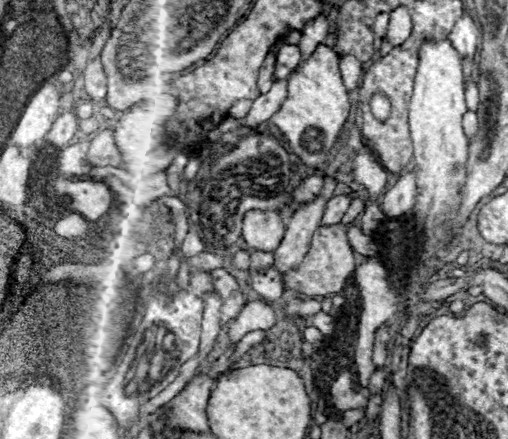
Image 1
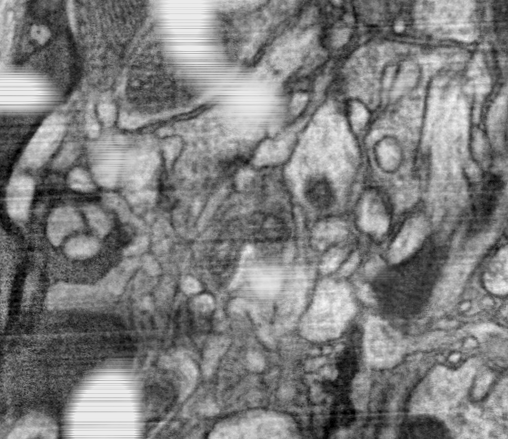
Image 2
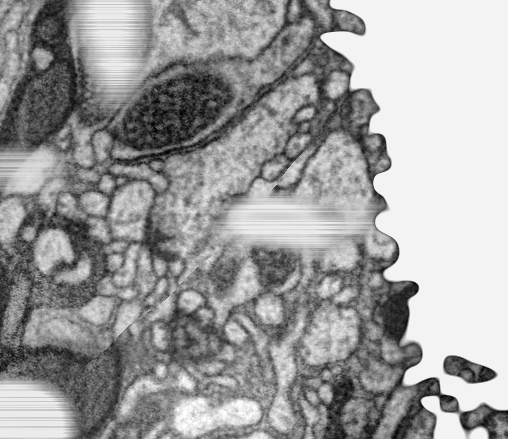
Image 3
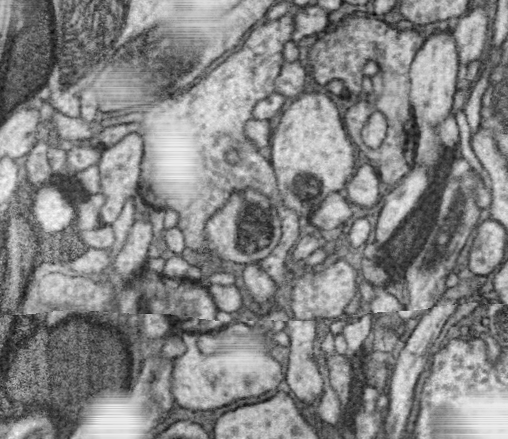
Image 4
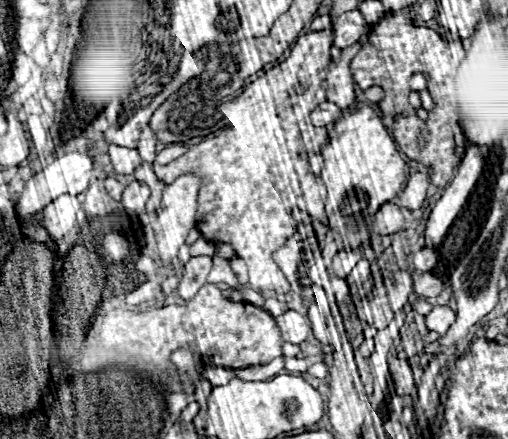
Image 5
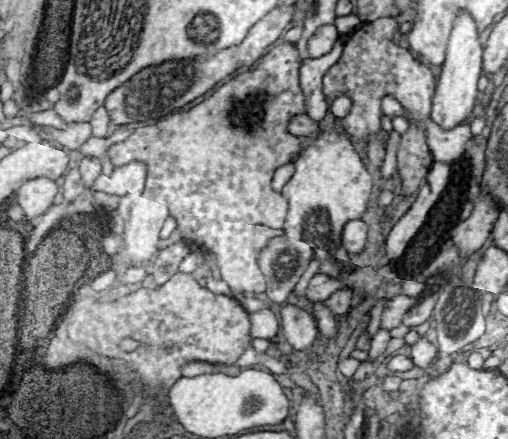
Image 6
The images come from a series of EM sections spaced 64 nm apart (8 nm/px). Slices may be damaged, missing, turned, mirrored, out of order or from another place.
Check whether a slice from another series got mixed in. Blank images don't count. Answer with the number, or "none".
none

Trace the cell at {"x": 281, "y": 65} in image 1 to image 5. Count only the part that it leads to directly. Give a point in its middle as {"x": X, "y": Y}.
{"x": 341, "y": 85}

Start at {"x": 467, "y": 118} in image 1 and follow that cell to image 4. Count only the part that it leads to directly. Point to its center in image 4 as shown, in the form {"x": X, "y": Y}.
{"x": 448, "y": 132}

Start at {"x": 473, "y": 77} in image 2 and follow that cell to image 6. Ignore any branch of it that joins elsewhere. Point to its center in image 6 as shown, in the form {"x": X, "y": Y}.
{"x": 503, "y": 43}

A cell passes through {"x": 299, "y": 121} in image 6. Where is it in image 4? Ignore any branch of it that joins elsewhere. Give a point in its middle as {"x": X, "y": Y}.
{"x": 268, "y": 108}

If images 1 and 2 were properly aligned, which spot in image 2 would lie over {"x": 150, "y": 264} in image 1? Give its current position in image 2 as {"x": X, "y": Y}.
{"x": 151, "y": 303}

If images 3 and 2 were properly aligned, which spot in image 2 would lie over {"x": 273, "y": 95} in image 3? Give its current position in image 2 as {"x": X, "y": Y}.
{"x": 273, "y": 54}

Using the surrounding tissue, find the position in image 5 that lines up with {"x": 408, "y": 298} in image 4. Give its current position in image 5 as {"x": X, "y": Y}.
{"x": 457, "y": 303}

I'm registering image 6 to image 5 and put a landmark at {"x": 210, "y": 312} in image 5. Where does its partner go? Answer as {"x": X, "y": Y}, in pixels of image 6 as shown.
{"x": 180, "y": 301}

